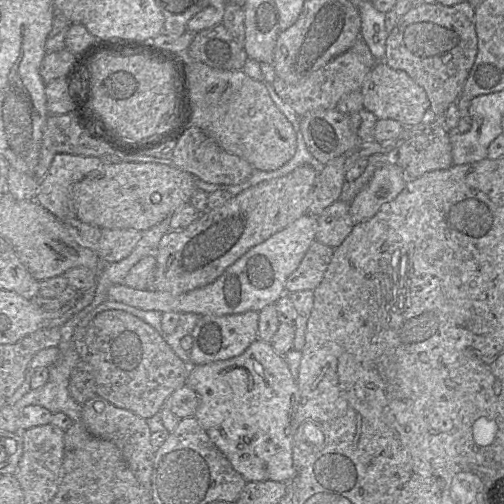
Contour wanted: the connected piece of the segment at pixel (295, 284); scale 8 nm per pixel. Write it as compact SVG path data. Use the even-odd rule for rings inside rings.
M314 241L299 267L288 277L285 293L316 289L324 278L333 254L332 247Z

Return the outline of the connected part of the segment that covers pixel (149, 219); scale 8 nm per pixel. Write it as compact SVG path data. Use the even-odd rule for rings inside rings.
M105 162L100 168L90 172L71 187L71 198L77 218L100 228L135 229L146 231L170 217L182 205L190 202L198 189L197 179L192 173L176 167L156 162Z

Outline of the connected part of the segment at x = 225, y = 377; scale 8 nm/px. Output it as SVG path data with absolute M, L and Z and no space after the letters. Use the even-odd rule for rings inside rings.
M257 339L237 357L206 365L193 365L186 384L200 399L195 418L247 483L262 481L288 483L294 478L295 419L300 406L301 393L285 356L277 354L271 343Z

